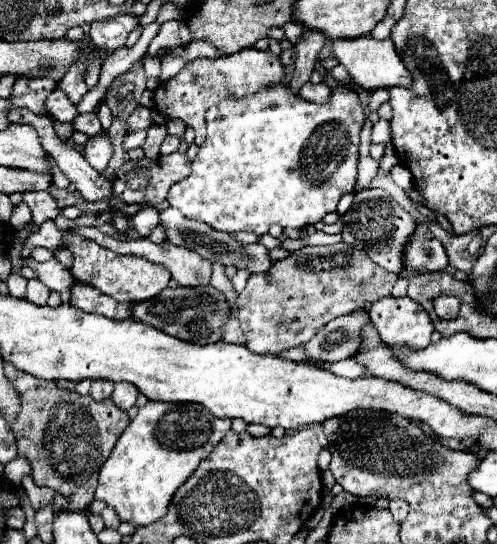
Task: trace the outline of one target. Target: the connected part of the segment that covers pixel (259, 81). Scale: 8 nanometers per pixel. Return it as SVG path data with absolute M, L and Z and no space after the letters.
M244 48L232 56L222 56L222 58L196 58L188 62L176 76L174 76L174 86L170 88L172 92L154 96L154 104L160 116L172 120L178 118L192 126L196 130L196 144L200 146L206 138L206 124L204 124L204 114L210 106L218 104L224 98L244 98L248 94L254 94L256 90L264 90L264 86L270 86L272 82L280 82L284 76L284 66L280 60L264 50L256 48Z

